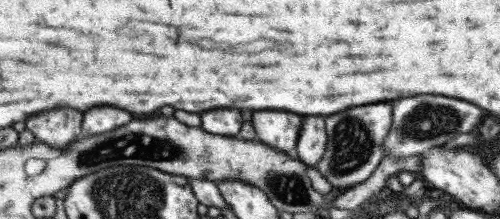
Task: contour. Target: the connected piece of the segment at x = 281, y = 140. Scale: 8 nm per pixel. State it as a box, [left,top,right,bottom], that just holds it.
[252,112,304,157]

